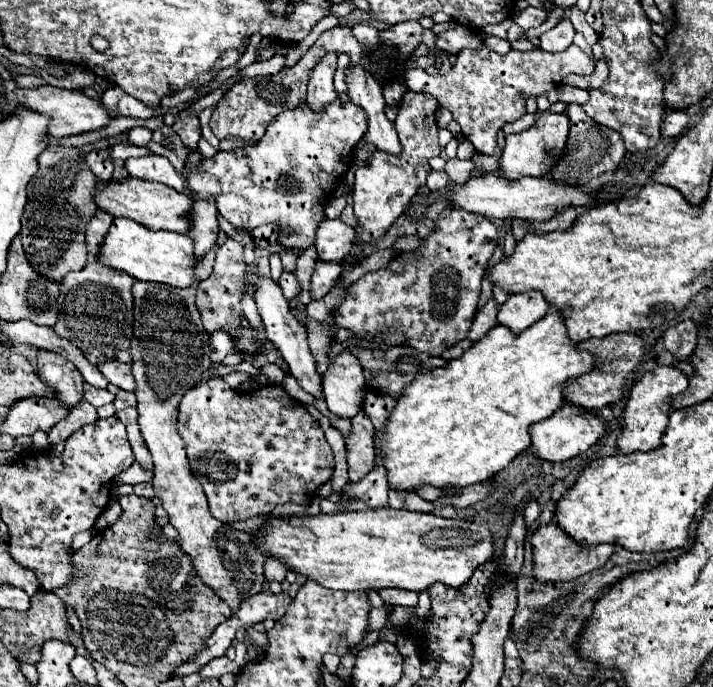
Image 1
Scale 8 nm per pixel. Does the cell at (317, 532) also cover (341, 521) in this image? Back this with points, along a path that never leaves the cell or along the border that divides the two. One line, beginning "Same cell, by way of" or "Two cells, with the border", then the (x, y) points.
Same cell, by way of (330, 525)

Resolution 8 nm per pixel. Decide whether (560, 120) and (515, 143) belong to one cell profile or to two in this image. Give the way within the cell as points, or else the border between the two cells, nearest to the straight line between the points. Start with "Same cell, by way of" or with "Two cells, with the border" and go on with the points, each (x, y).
Same cell, by way of (559, 134), (539, 134), (515, 145)

